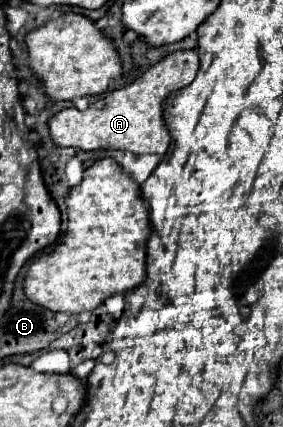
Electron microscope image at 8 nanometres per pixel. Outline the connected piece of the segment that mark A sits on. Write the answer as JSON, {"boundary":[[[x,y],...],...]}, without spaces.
{"boundary":[[[178,50],[148,68],[132,84],[122,86],[108,96],[90,104],[84,112],[78,108],[64,108],[48,120],[52,142],[60,148],[80,148],[80,150],[122,150],[140,154],[158,154],[164,156],[170,146],[170,132],[162,120],[162,100],[184,86],[188,86],[198,72],[198,54],[196,50]]]}

